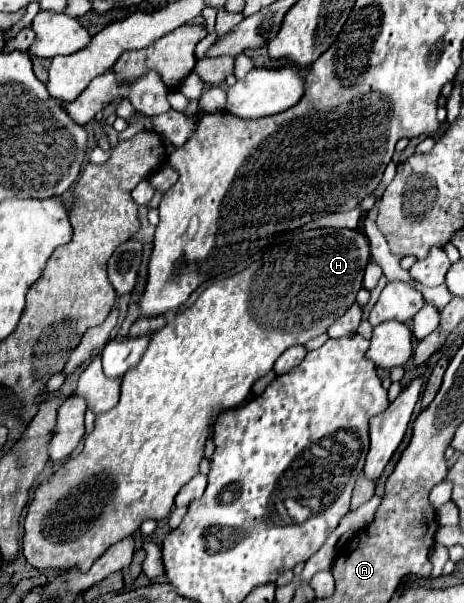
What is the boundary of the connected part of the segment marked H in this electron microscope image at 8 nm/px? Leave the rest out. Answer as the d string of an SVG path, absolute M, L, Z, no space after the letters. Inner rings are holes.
M314 229L314 231L306 231L302 235L298 235L298 249L290 251L284 257L278 257L276 261L256 261L254 265L250 265L248 269L244 269L242 273L228 277L224 281L216 281L212 283L198 299L192 307L188 307L186 311L178 313L172 321L168 321L168 325L164 329L160 329L158 333L152 335L152 341L148 345L148 349L144 351L144 357L138 361L138 365L134 369L130 369L122 381L122 395L120 395L120 403L110 409L108 413L100 413L96 417L96 427L94 431L86 437L86 445L82 449L82 453L74 459L68 459L66 463L60 465L60 469L44 479L34 495L34 501L28 505L28 513L26 513L26 525L24 525L24 539L22 539L22 553L26 557L26 561L36 567L36 569L80 569L82 573L86 573L94 561L98 557L102 557L102 553L106 553L106 549L112 543L122 541L124 537L130 537L146 519L164 519L168 517L172 505L174 505L174 497L180 491L180 487L190 481L190 477L194 477L200 469L200 461L204 457L204 443L208 439L210 427L214 423L214 417L220 415L222 411L228 411L232 407L238 407L240 403L244 403L250 395L252 383L266 375L272 367L274 361L292 345L304 345L308 339L326 333L326 329L338 319L342 317L342 313L346 313L346 309L356 301L356 293L362 287L362 277L364 277L364 267L368 265L370 259L370 247L366 237L360 231L350 231L350 229Z

